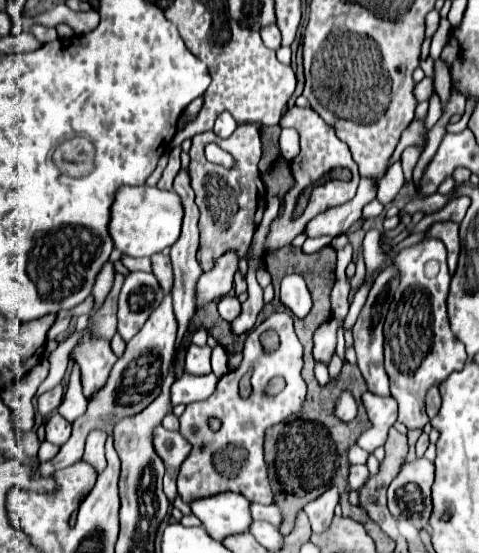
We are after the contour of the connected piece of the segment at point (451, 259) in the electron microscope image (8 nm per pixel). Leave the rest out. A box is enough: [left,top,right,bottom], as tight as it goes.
[425,221,460,275]

